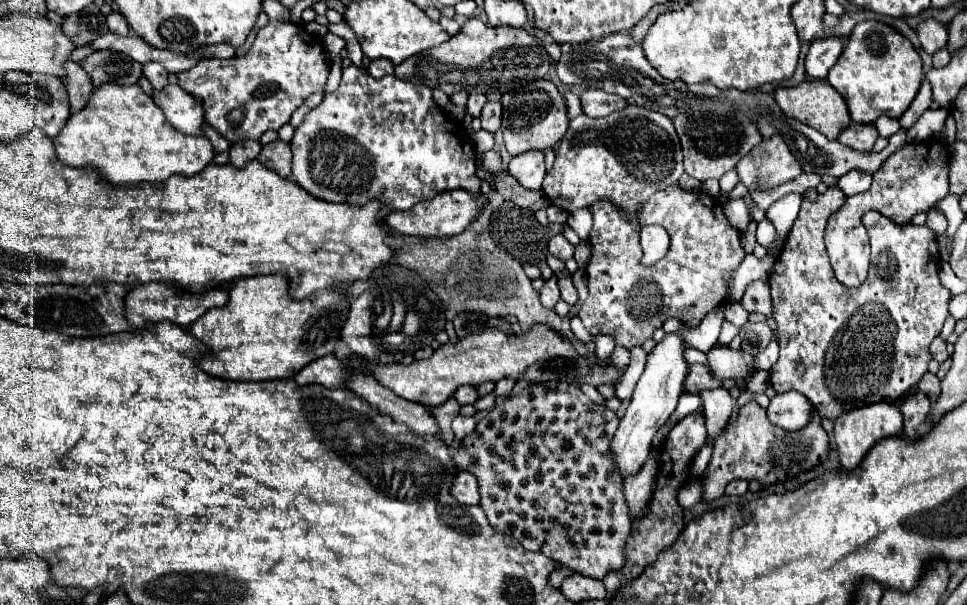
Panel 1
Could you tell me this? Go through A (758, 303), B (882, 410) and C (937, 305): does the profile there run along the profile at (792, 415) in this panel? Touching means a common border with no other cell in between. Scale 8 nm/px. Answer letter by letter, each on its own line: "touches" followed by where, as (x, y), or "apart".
A: apart
B: apart
C: touches (801, 394)

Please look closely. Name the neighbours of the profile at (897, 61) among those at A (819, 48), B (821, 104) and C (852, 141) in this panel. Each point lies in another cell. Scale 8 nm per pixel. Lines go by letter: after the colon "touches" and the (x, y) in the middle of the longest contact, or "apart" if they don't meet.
A: touches (836, 62)
B: touches (842, 97)
C: touches (862, 123)

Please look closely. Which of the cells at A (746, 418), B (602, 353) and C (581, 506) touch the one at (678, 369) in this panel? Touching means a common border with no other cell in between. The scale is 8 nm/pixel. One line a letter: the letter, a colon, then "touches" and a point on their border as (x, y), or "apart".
A: apart
B: apart
C: touches (608, 449)

